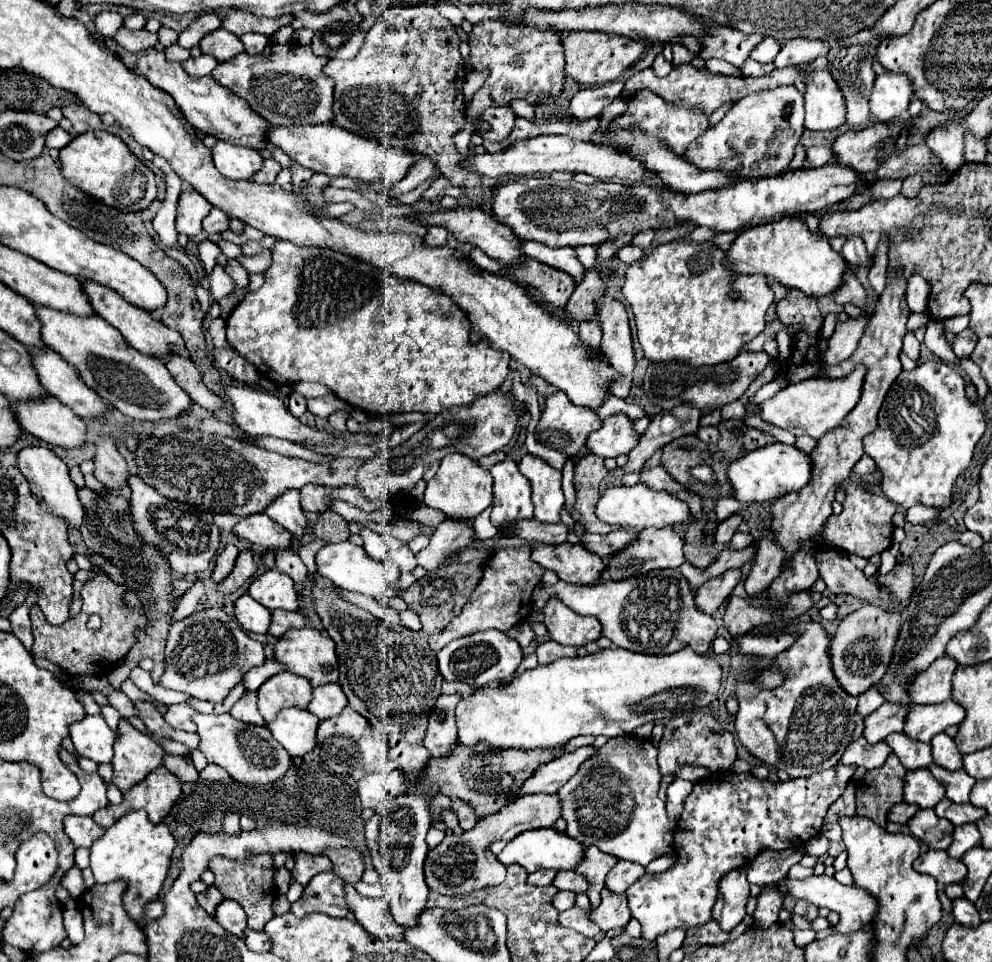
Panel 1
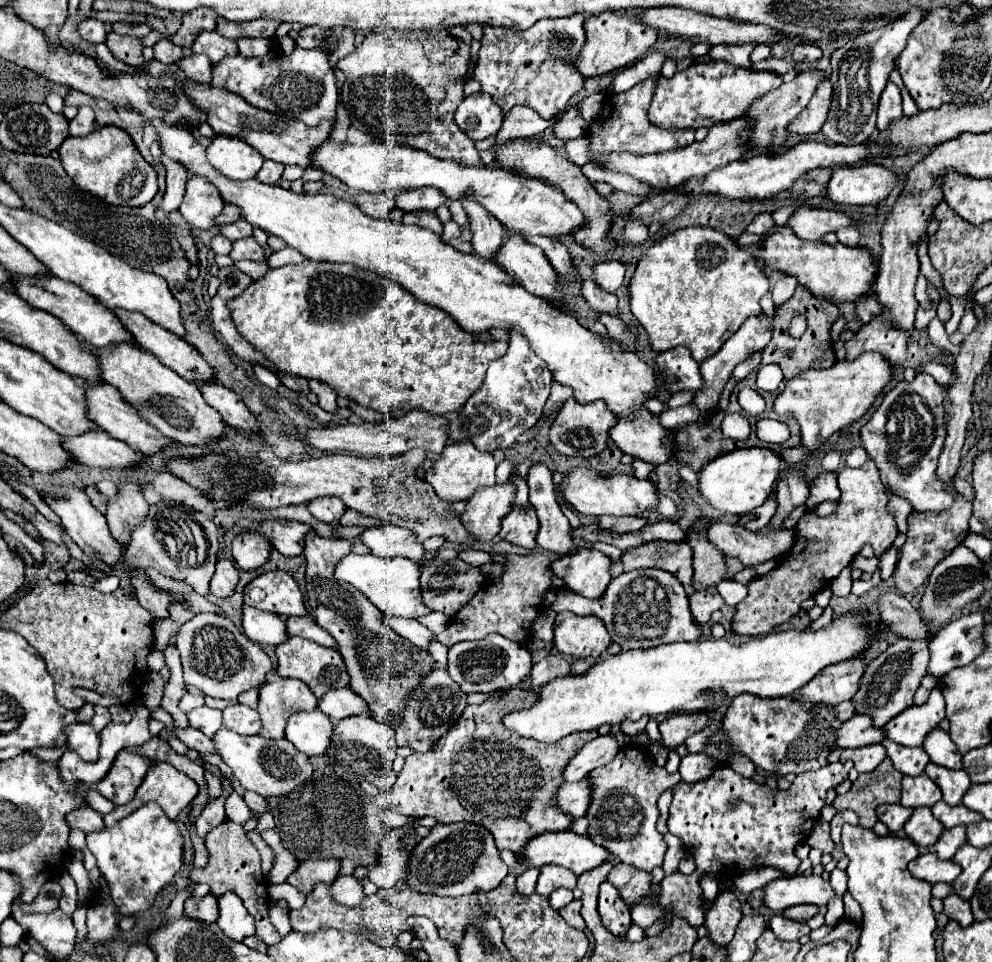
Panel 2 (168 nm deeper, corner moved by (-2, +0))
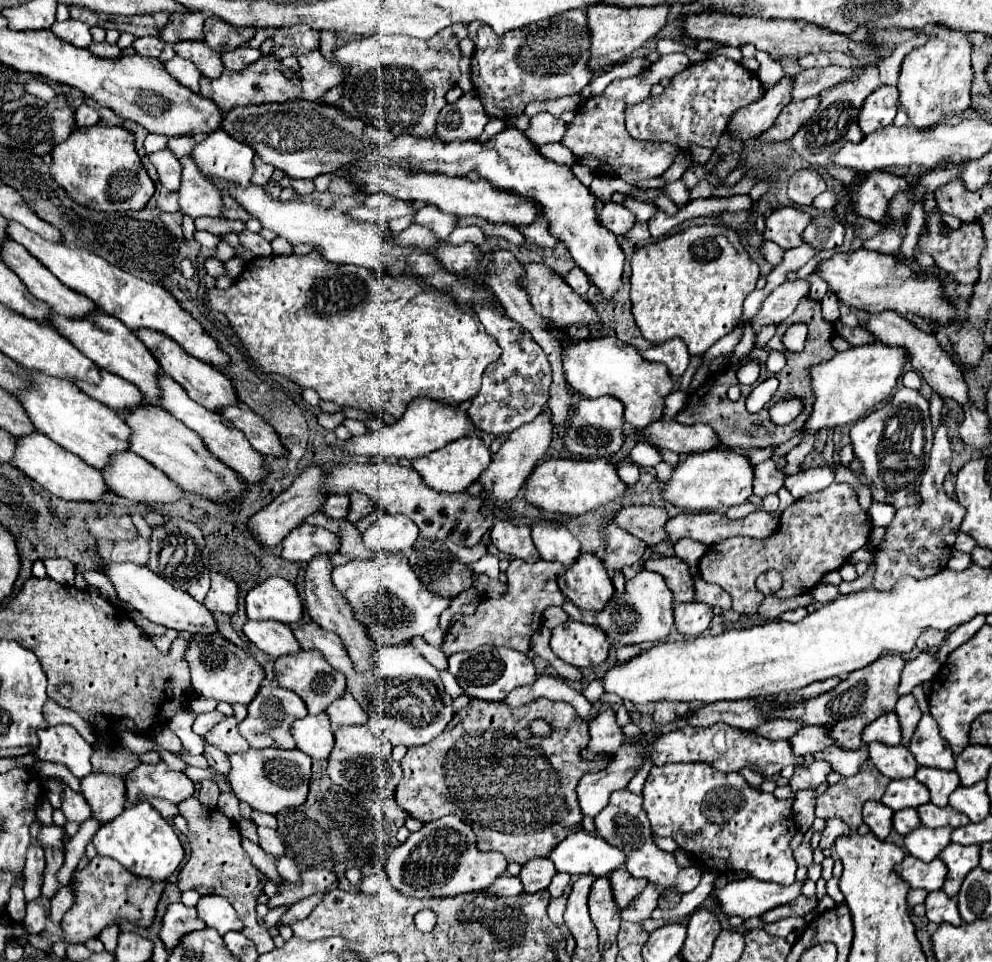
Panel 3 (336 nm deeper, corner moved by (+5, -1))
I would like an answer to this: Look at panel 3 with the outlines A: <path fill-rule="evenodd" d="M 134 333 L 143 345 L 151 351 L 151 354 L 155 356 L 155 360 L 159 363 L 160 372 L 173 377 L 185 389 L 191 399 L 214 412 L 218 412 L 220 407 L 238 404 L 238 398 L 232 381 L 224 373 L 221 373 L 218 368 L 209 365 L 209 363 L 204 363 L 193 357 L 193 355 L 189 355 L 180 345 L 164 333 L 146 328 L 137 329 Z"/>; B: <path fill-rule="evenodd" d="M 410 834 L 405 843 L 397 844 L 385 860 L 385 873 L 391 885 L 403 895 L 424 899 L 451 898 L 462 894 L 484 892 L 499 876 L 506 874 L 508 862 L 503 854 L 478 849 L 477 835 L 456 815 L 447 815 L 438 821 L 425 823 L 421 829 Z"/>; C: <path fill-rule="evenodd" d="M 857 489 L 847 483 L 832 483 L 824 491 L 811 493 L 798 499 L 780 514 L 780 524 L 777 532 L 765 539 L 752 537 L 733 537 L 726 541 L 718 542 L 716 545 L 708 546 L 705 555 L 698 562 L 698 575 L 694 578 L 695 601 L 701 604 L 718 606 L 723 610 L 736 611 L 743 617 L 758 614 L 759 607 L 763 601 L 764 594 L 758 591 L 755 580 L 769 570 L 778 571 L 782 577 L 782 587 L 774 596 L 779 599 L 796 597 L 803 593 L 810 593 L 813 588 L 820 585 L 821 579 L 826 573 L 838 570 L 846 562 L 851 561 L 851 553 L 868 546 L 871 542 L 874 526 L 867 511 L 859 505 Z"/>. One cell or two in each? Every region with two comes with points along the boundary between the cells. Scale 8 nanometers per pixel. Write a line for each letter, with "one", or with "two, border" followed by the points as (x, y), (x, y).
A: one
B: one
C: two, border (700, 573), (707, 582), (717, 584), (727, 593), (731, 599), (732, 608)

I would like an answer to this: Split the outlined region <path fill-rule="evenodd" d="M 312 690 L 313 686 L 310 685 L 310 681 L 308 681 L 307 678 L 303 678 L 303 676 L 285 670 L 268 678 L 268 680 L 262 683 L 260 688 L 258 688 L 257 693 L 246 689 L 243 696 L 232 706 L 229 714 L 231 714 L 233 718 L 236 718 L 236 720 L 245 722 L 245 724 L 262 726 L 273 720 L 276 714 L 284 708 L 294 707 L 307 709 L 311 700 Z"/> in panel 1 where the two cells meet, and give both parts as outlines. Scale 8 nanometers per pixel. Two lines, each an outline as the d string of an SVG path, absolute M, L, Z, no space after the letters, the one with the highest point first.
M287 670L279 672L261 684L257 705L265 723L269 723L284 708L307 709L313 686L303 676Z
M246 689L243 696L235 702L232 709L230 709L229 714L245 722L245 724L253 724L253 726L265 725L264 717L260 715L257 705L257 693L251 692L251 690Z

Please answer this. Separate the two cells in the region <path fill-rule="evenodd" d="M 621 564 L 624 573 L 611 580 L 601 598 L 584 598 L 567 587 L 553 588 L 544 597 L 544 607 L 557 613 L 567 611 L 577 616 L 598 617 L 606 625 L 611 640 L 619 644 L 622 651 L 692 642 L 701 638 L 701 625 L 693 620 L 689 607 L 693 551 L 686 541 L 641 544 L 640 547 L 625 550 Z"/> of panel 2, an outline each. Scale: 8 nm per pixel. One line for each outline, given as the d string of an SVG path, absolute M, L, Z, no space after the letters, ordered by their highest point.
M649 543L625 550L621 564L624 572L641 569L660 569L672 574L685 590L690 590L693 579L693 551L690 545L681 543Z
M650 568L620 574L611 580L605 595L599 599L584 598L567 587L550 589L543 605L557 613L567 611L577 616L598 617L606 625L611 640L619 644L622 651L627 651L700 639L701 625L692 618L689 595L690 592L672 574Z

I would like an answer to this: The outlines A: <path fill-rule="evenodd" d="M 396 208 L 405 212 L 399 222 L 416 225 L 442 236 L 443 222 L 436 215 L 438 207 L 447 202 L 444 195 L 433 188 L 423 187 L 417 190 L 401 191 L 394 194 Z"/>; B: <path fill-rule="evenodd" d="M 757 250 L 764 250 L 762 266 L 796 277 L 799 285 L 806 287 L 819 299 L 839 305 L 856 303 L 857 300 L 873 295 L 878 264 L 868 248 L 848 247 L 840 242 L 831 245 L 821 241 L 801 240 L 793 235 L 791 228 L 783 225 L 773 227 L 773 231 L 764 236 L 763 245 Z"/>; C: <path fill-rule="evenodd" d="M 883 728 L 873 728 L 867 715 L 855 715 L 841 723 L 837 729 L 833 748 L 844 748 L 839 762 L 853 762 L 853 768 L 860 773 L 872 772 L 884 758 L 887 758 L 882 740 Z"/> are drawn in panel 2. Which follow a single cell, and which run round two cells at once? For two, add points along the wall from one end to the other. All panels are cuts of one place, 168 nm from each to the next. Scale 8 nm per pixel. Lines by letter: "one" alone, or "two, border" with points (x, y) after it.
A: two, border (434, 211), (423, 208), (405, 212)
B: one
C: two, border (881, 743), (869, 743), (859, 747), (844, 749)

